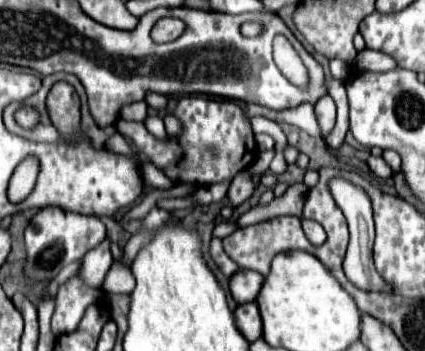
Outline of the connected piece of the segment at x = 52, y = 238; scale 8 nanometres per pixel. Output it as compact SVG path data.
M46 207L36 213L26 227L26 265L24 277L32 281L52 281L66 265L80 261L90 249L106 239L106 227L98 217L76 215L60 211L60 207Z

